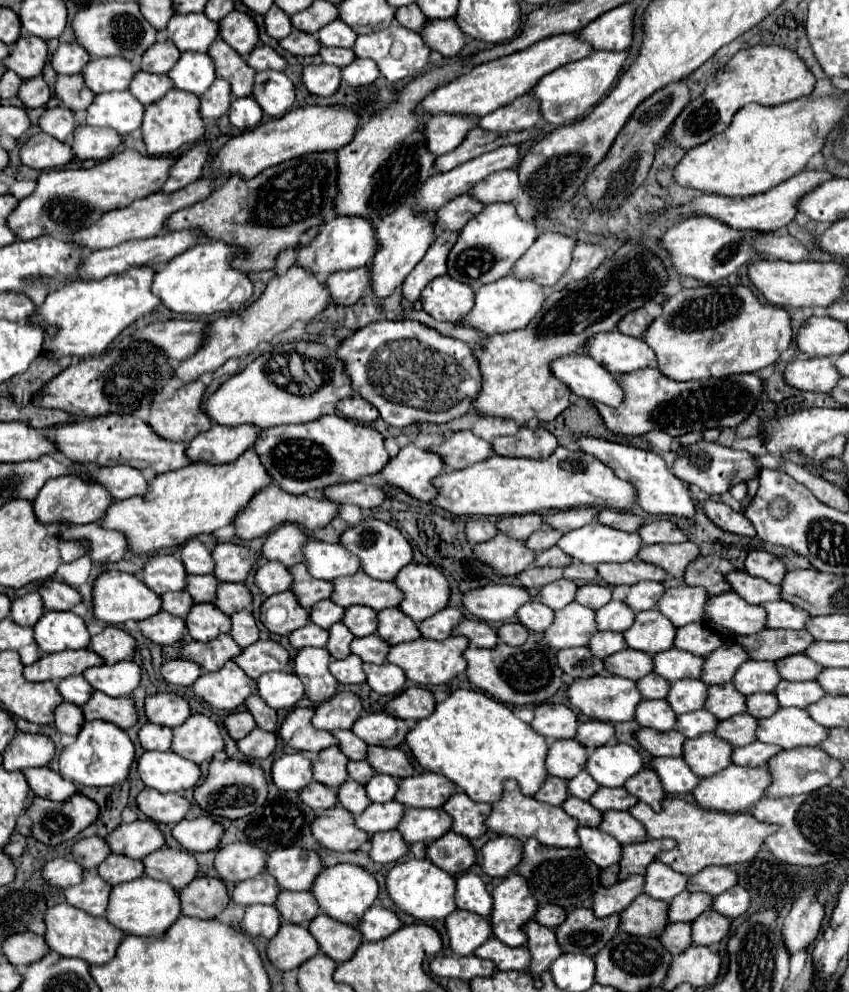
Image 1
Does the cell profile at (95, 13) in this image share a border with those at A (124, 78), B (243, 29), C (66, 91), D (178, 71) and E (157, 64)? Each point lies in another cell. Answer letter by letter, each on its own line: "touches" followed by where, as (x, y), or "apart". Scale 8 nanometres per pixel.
A: touches (118, 56)
B: apart
C: apart
D: apart
E: touches (145, 51)

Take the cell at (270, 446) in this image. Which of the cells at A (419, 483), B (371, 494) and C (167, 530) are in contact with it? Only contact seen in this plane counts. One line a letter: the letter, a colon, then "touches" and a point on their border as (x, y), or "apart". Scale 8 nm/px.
A: touches (382, 467)
B: touches (341, 483)
C: touches (260, 463)

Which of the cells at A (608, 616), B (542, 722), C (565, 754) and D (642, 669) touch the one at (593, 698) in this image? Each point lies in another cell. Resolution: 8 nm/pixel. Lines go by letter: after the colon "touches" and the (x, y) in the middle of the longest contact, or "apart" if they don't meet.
A: apart
B: touches (575, 711)
C: apart
D: touches (621, 676)

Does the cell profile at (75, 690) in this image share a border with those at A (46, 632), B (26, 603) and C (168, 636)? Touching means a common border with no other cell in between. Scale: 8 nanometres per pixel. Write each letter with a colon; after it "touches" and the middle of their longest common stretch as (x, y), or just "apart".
A: apart
B: apart
C: apart

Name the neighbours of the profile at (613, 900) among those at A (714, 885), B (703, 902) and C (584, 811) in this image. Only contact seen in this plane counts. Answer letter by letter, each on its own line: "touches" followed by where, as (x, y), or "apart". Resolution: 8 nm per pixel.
A: apart
B: apart
C: apart

